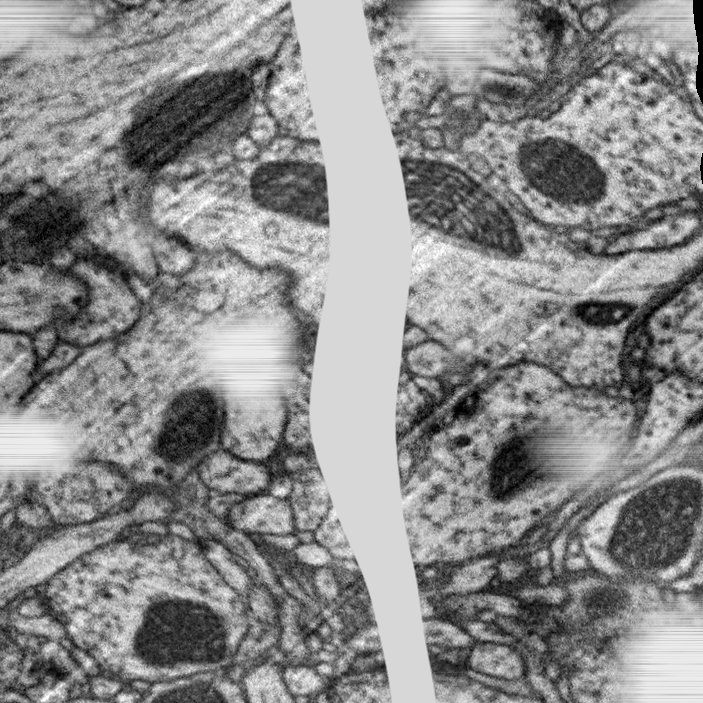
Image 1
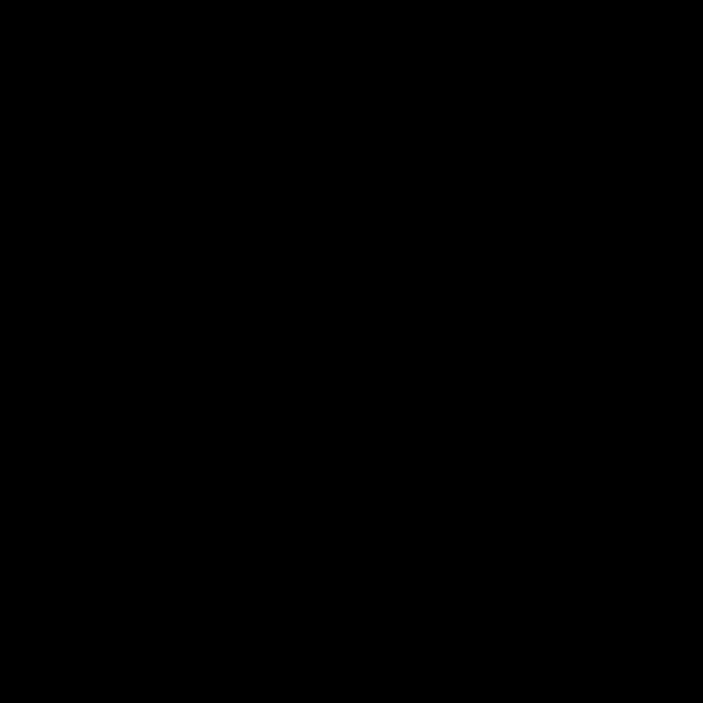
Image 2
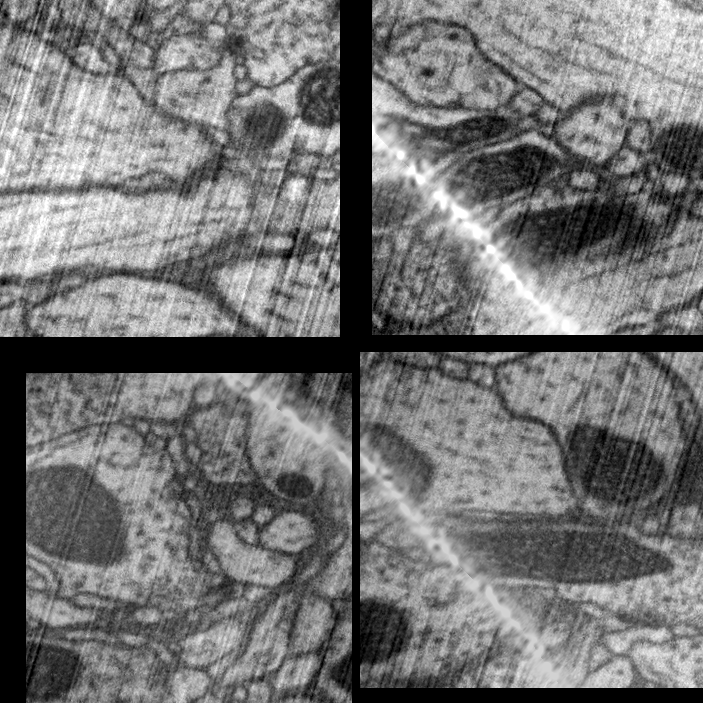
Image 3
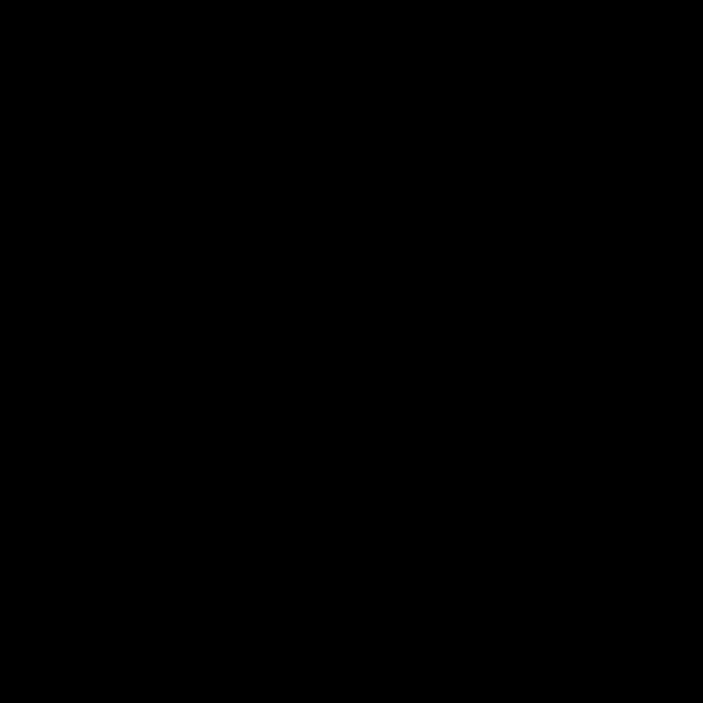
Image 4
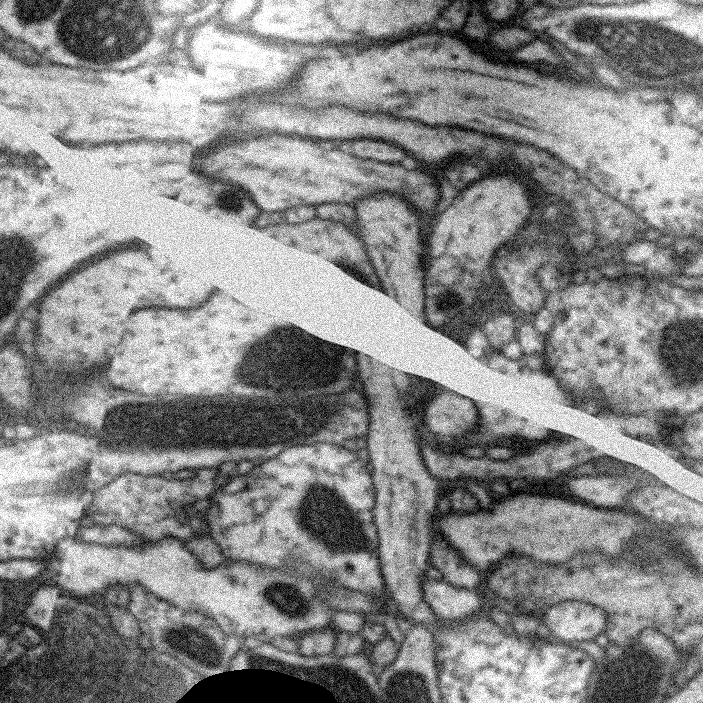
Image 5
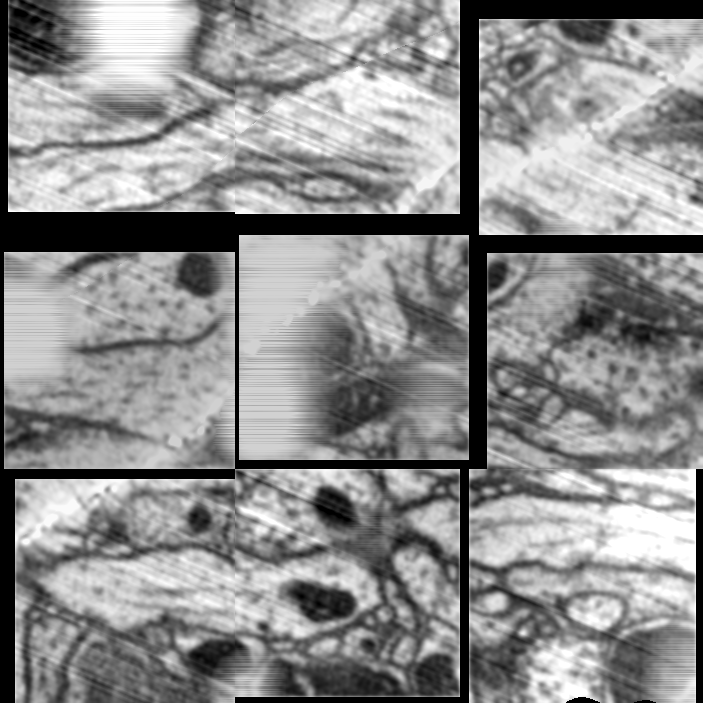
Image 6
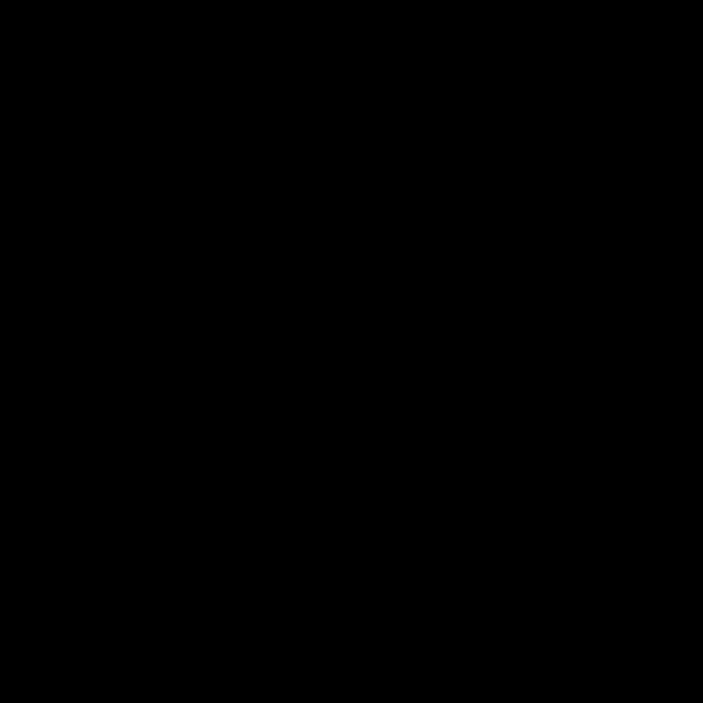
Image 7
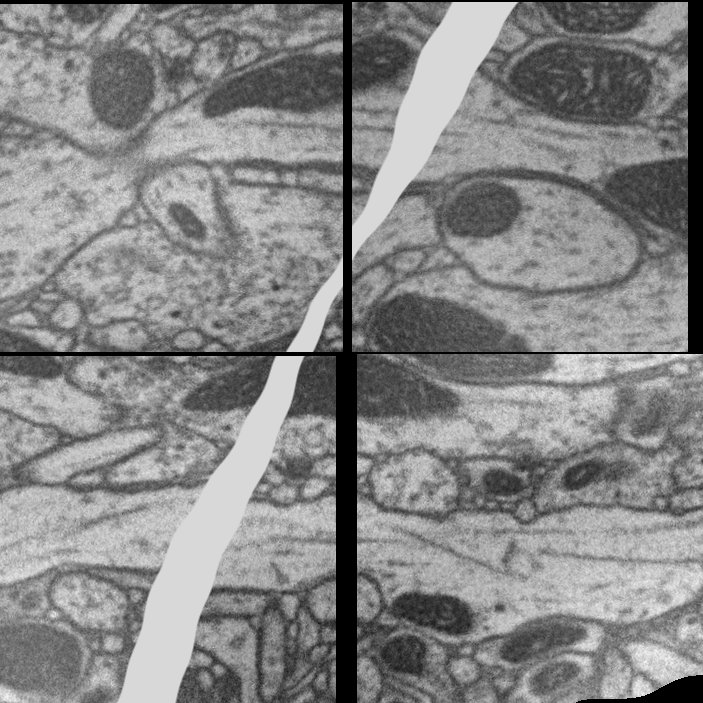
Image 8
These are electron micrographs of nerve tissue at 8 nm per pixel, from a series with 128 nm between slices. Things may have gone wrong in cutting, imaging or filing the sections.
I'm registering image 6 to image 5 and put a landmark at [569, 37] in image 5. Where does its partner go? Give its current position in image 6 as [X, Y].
[528, 107]

